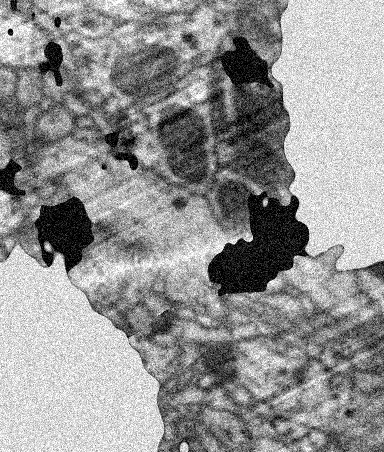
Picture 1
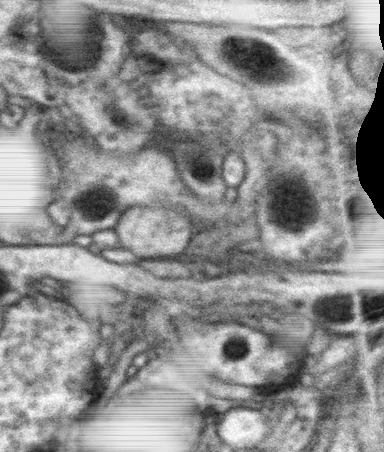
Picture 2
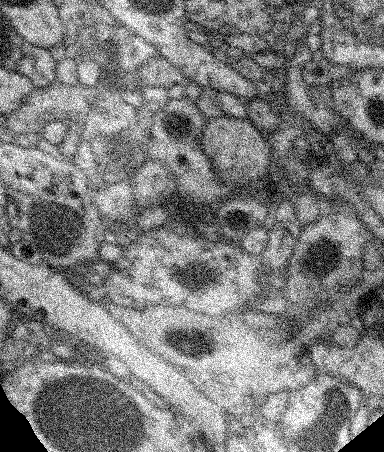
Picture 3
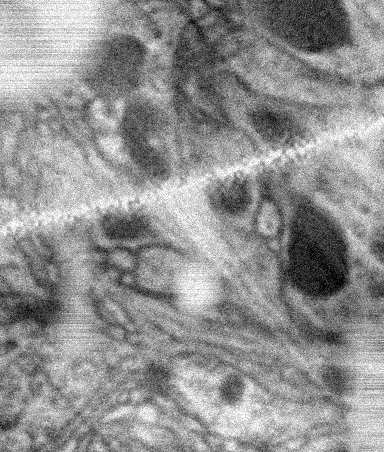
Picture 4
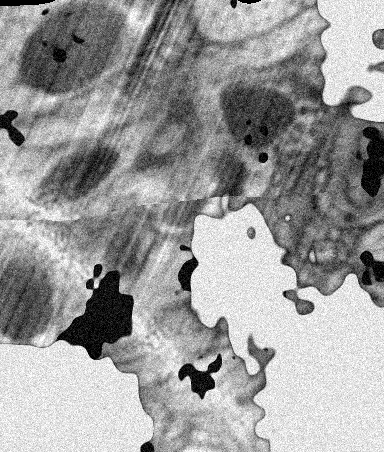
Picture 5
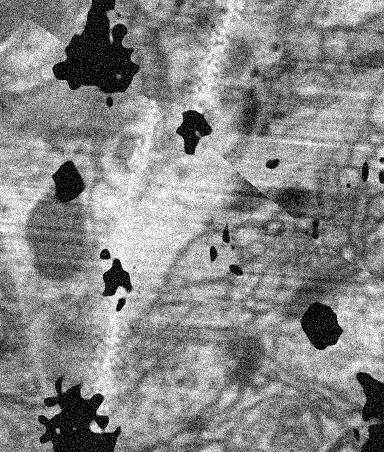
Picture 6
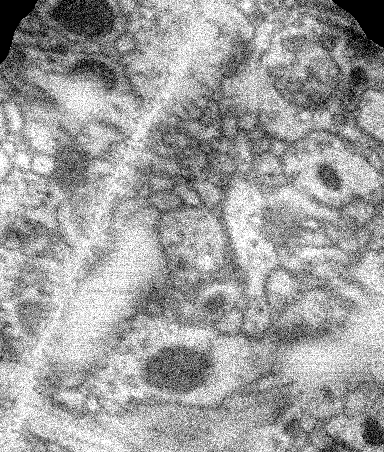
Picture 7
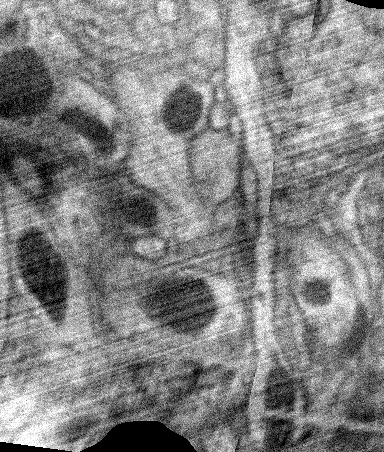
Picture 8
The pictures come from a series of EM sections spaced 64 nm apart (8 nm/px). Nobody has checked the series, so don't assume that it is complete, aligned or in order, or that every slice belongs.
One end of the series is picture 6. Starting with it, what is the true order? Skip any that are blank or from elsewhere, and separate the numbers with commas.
6, 1, 4, 5, 8, 2, 3, 7

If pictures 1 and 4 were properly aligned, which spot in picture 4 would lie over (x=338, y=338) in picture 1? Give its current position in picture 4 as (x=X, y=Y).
(x=269, y=354)

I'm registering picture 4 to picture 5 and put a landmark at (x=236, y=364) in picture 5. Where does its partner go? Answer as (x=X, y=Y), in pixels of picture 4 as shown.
(x=116, y=303)

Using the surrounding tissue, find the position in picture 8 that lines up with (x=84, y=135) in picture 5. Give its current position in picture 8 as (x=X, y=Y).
(x=7, y=258)

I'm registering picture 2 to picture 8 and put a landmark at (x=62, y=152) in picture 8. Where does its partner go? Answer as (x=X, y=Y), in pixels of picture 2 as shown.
(x=138, y=81)

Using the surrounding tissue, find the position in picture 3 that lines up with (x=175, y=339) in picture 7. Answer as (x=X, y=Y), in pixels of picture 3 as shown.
(x=200, y=247)

